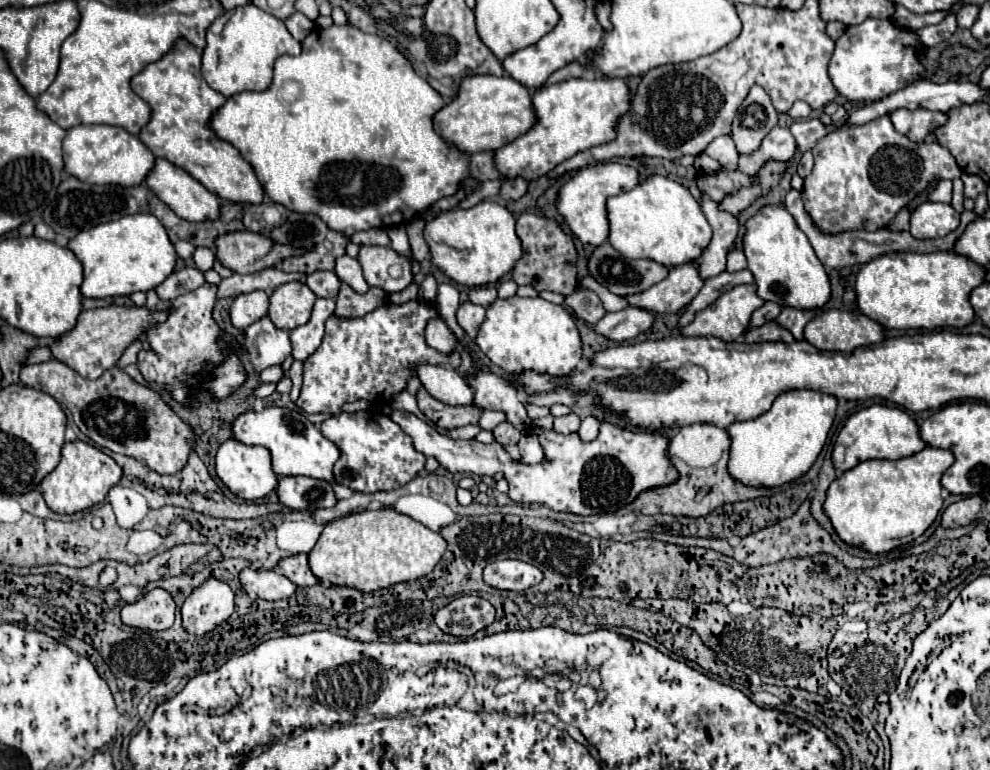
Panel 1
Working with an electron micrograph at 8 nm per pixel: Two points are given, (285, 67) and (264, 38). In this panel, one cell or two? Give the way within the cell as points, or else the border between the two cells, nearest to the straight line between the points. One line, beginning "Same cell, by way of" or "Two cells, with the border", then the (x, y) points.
Two cells, with the border (227, 99), (242, 92), (263, 92), (268, 90), (273, 82), (274, 66), (277, 59), (285, 55), (301, 54), (301, 41)

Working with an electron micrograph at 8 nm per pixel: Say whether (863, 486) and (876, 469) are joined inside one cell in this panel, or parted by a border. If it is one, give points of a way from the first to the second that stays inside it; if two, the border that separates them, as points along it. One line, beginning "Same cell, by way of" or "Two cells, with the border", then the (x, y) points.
Same cell, by way of (868, 479)

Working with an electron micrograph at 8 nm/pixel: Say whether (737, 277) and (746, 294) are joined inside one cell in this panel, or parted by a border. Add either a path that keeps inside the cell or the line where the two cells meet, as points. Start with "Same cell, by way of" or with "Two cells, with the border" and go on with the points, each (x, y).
Two cells, with the border (679, 332), (694, 321), (698, 312), (702, 312), (710, 304), (714, 304), (724, 292), (732, 290), (737, 285), (754, 283)

